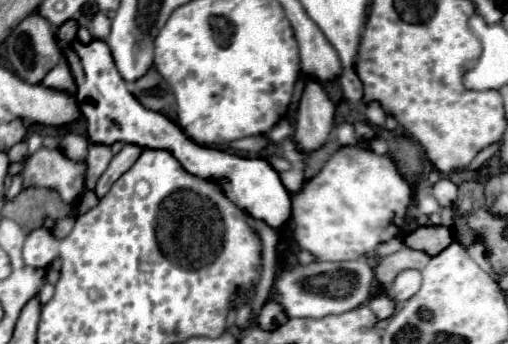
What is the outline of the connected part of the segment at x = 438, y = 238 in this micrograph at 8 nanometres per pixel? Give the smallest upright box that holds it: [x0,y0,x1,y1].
[405,227,455,255]

